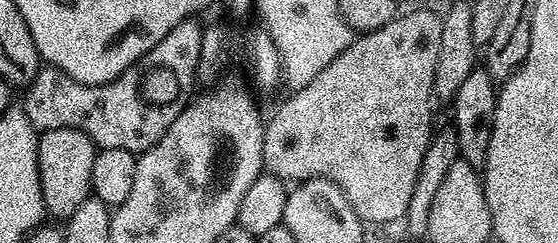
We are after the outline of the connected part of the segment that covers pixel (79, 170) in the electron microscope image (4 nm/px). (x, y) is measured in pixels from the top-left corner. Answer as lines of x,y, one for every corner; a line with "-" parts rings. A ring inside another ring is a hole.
56,127
41,130
38,138
38,174
40,175
40,191
42,207
59,219
76,215
80,203
92,196
92,163
96,146
84,131
72,127

